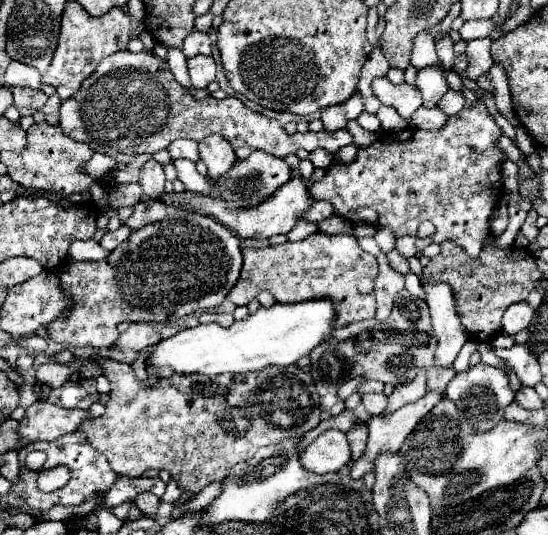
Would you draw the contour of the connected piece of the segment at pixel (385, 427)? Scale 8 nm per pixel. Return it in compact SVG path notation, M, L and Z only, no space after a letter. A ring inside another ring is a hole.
M427 392L413 404L399 408L391 416L375 416L369 420L369 438L363 456L353 464L351 476L363 478L367 472L375 470L375 460L383 452L397 452L407 438L407 434L417 426L417 422L441 400L439 392Z

